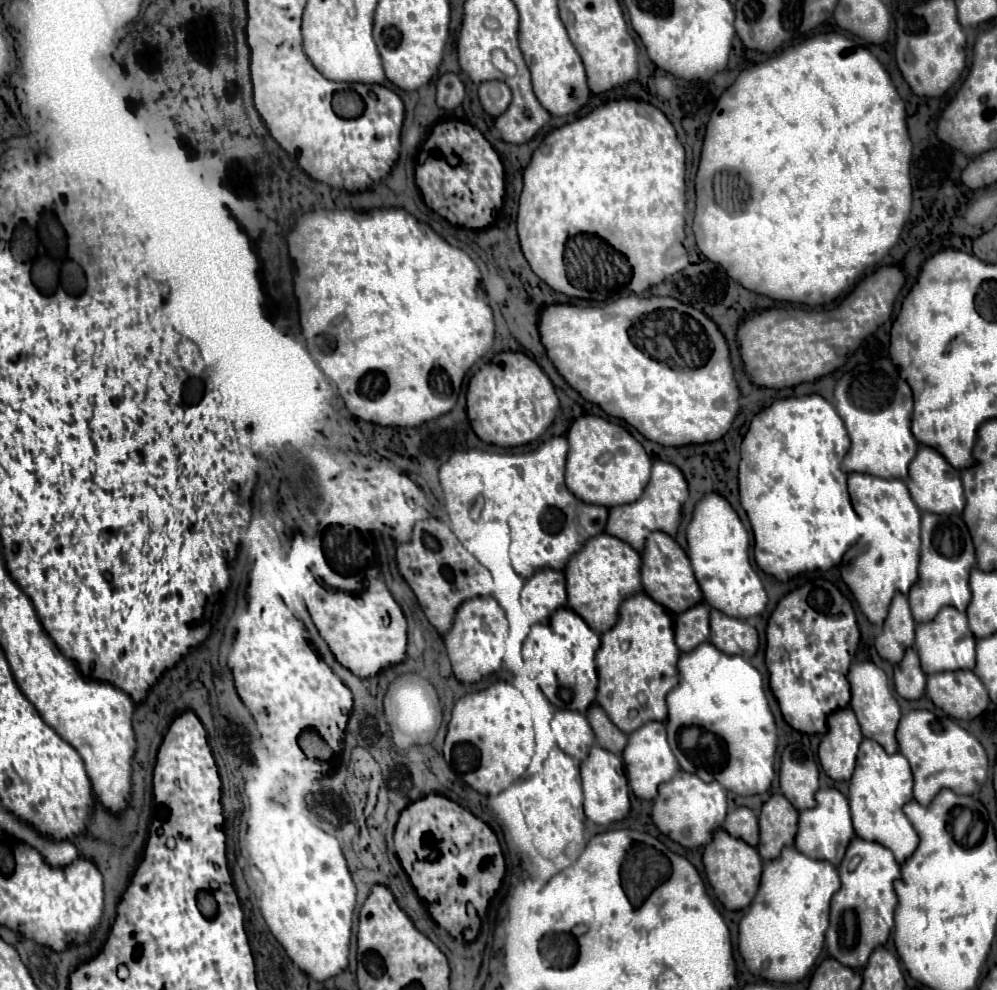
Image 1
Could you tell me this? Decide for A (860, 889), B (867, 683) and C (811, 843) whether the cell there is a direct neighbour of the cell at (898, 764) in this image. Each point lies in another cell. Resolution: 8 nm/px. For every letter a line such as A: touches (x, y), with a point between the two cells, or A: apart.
A: touches (882, 844)
B: touches (880, 745)
C: touches (850, 815)

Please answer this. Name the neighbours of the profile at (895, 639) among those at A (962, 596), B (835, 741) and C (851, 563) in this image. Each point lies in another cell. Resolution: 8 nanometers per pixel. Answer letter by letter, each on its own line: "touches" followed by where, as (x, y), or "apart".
A: touches (910, 609)
B: apart
C: touches (889, 605)

